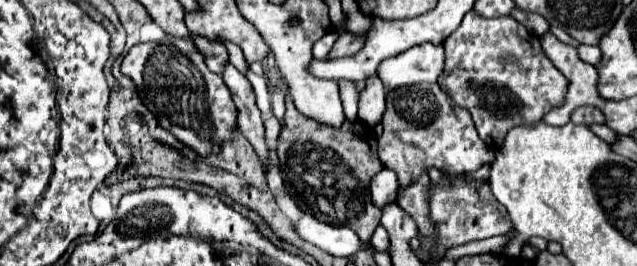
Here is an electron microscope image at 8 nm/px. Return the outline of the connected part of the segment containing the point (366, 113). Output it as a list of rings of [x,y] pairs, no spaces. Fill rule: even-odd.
[[[371,76],[367,80],[367,88],[361,92],[359,98],[359,120],[373,128],[377,122],[381,122],[383,112],[385,112],[383,82],[377,76]]]

